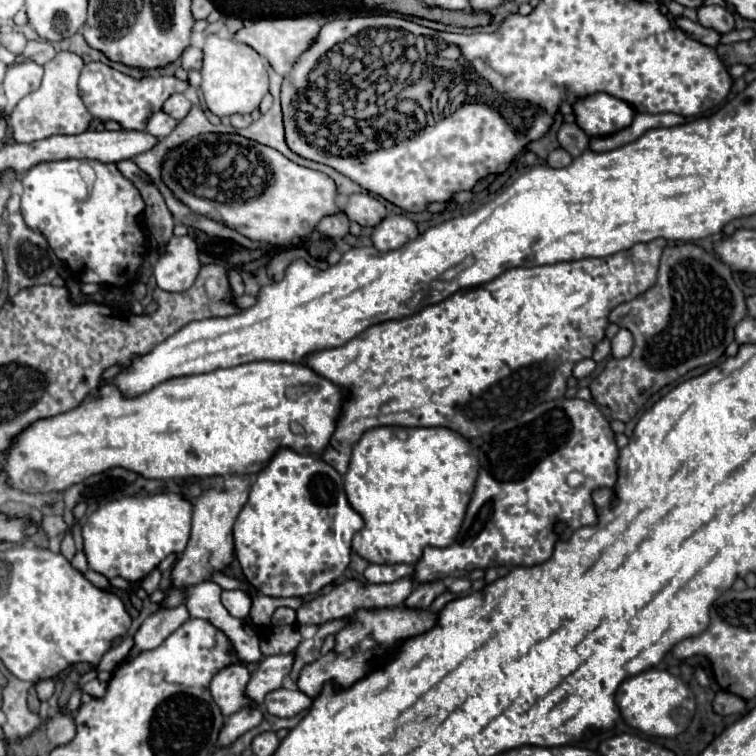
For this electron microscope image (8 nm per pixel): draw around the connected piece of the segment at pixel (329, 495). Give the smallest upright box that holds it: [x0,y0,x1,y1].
[234,450,364,598]

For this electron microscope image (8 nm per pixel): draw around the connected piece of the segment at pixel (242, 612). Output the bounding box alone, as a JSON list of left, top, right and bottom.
[222,590,252,618]

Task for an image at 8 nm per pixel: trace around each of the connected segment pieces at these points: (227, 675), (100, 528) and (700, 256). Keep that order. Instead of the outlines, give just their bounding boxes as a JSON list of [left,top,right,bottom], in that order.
[[210,664,250,716],[82,492,192,582],[588,244,748,422]]

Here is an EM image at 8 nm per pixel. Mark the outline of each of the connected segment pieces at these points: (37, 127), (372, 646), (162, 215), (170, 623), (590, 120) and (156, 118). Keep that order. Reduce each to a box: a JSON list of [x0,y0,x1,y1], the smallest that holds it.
[[10,52,92,142],[298,608,436,698],[118,160,174,244],[124,606,190,662],[572,92,634,136],[146,112,176,138]]

